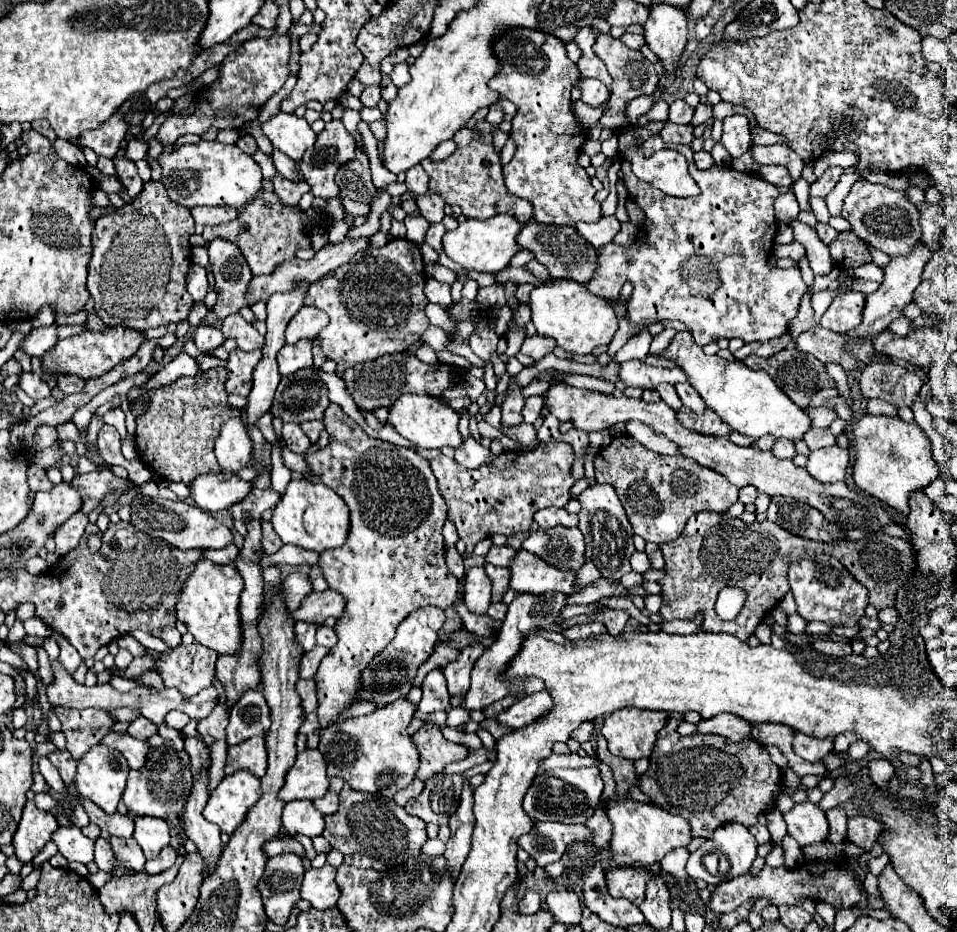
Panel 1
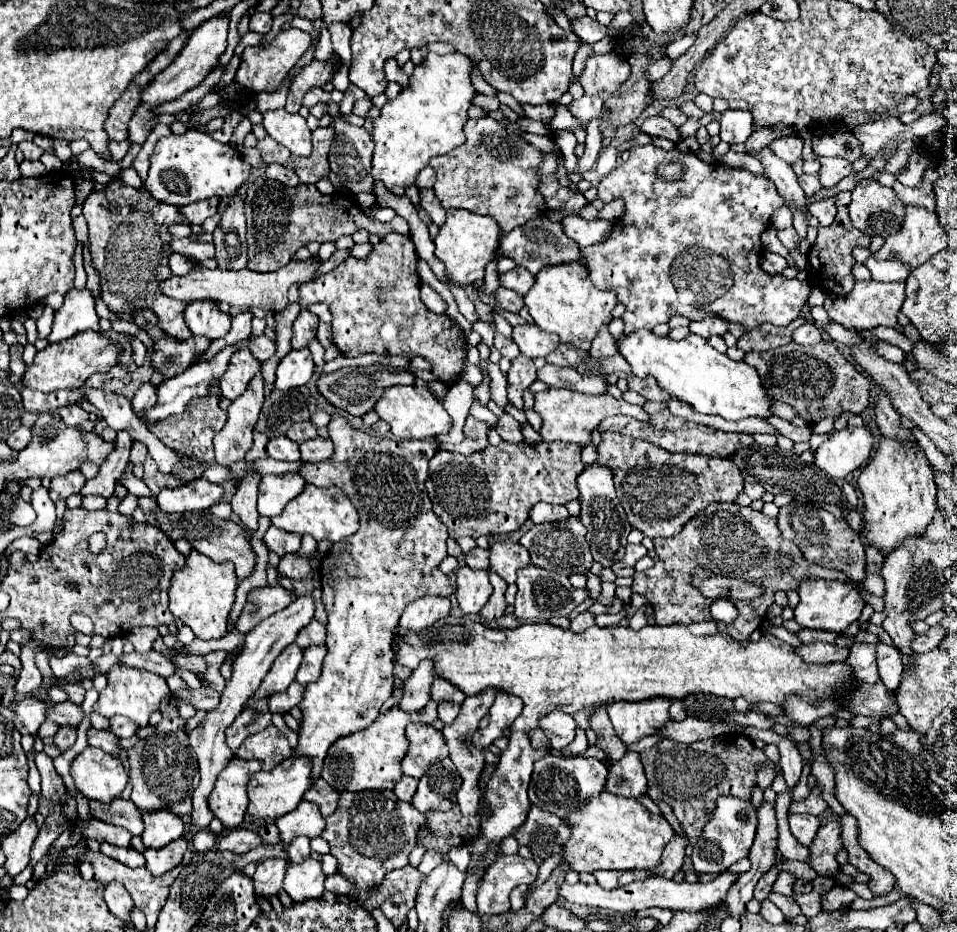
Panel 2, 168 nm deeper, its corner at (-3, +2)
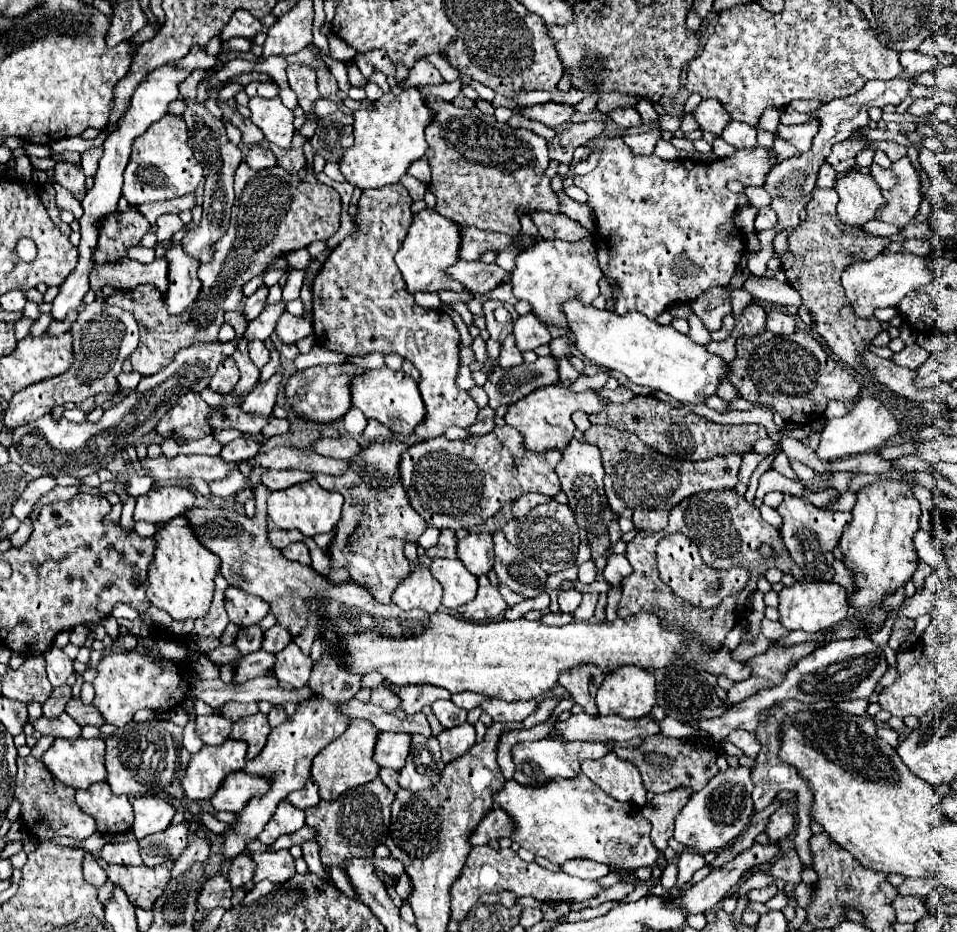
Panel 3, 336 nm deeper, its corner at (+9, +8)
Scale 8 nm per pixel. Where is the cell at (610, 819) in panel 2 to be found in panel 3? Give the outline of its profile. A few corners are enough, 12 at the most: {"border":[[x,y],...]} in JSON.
{"border":[[579,773],[505,783],[511,837],[563,865],[651,867],[651,823]]}

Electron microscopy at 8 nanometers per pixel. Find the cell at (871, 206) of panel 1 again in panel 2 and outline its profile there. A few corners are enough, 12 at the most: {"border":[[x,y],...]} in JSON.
{"border":[[861,181],[851,223],[865,235],[899,231],[905,203],[891,187]]}

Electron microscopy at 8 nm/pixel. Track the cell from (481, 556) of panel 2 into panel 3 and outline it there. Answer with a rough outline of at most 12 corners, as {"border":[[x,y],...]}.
{"border":[[441,531],[439,543],[427,557],[459,559],[455,531]]}

